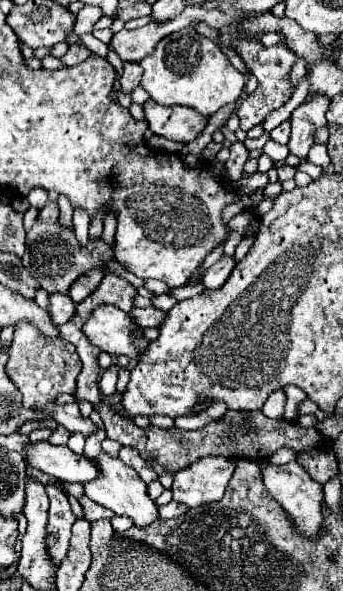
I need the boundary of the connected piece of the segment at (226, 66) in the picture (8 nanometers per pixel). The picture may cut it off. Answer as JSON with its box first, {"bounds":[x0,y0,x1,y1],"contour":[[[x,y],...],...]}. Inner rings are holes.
{"bounds":[140,28,246,116],"contour":[[[192,28],[162,38],[140,66],[144,68],[142,86],[154,102],[162,106],[188,106],[202,116],[212,116],[222,106],[240,100],[246,88],[246,76],[230,64],[214,42]]]}

